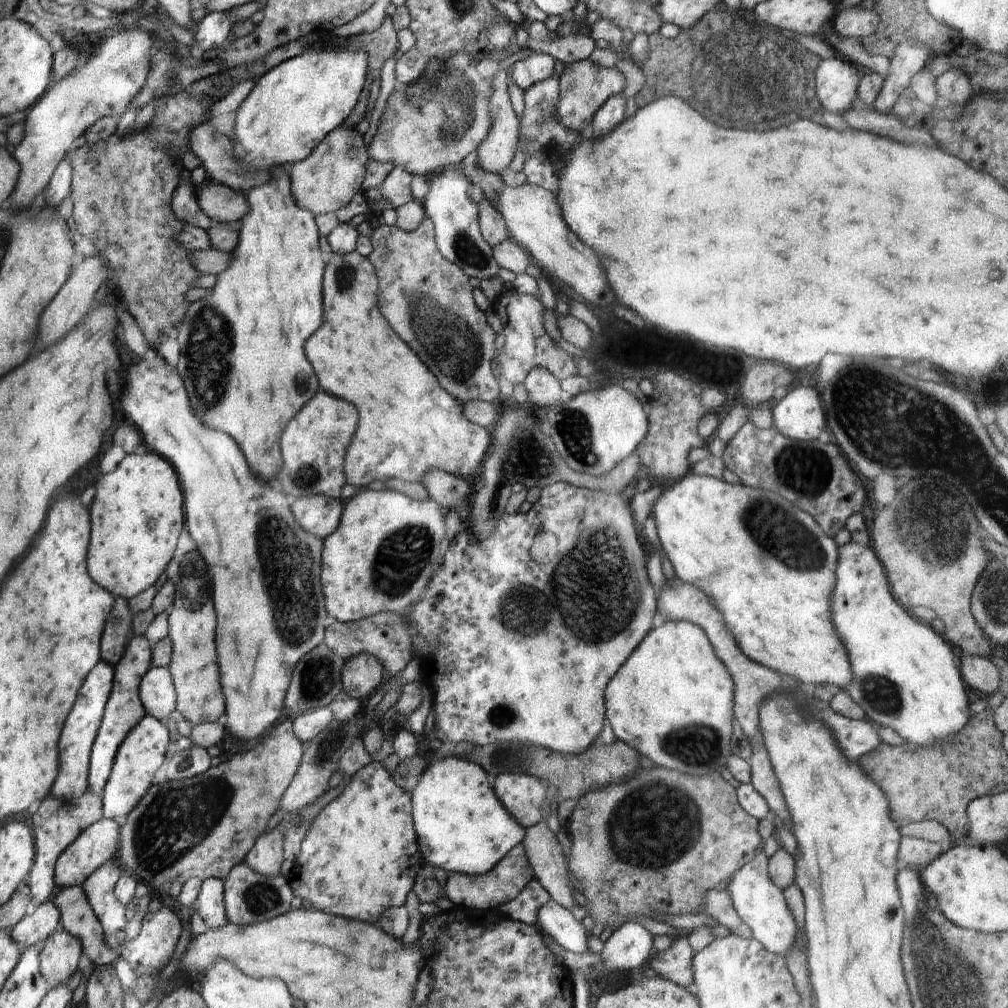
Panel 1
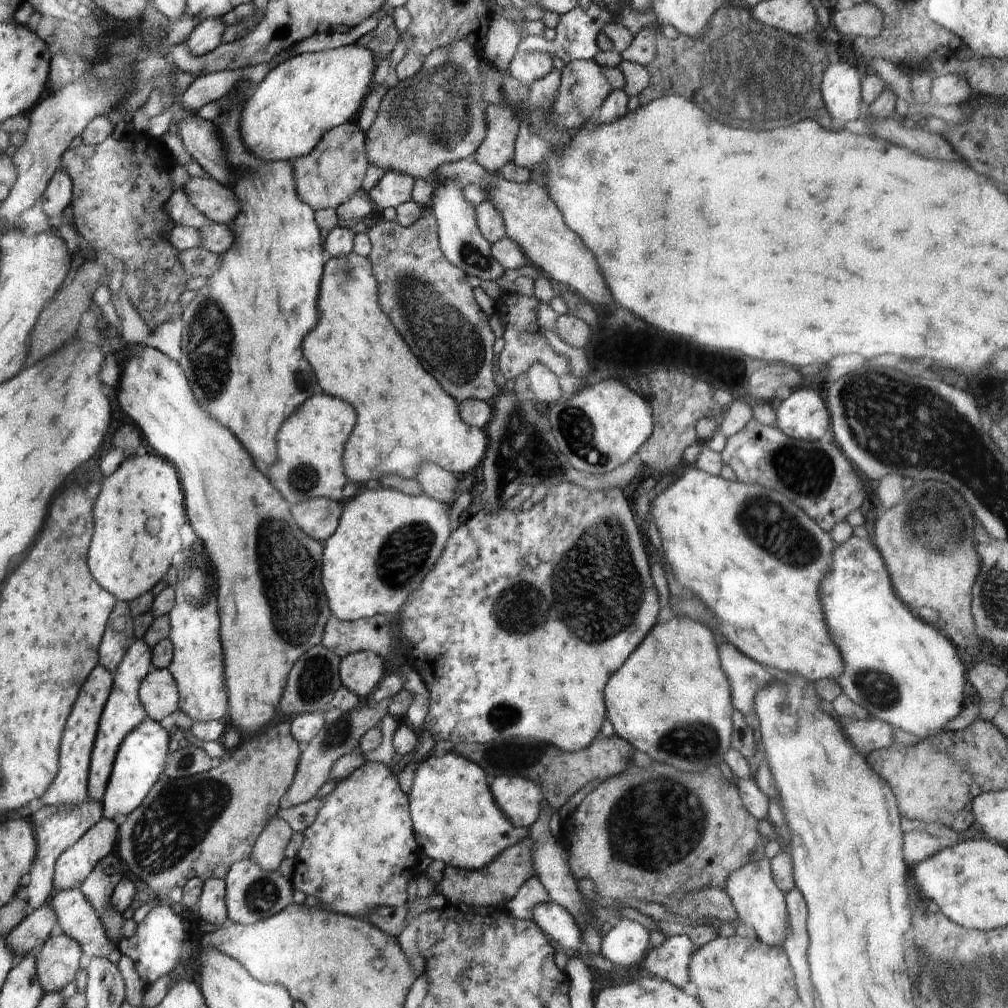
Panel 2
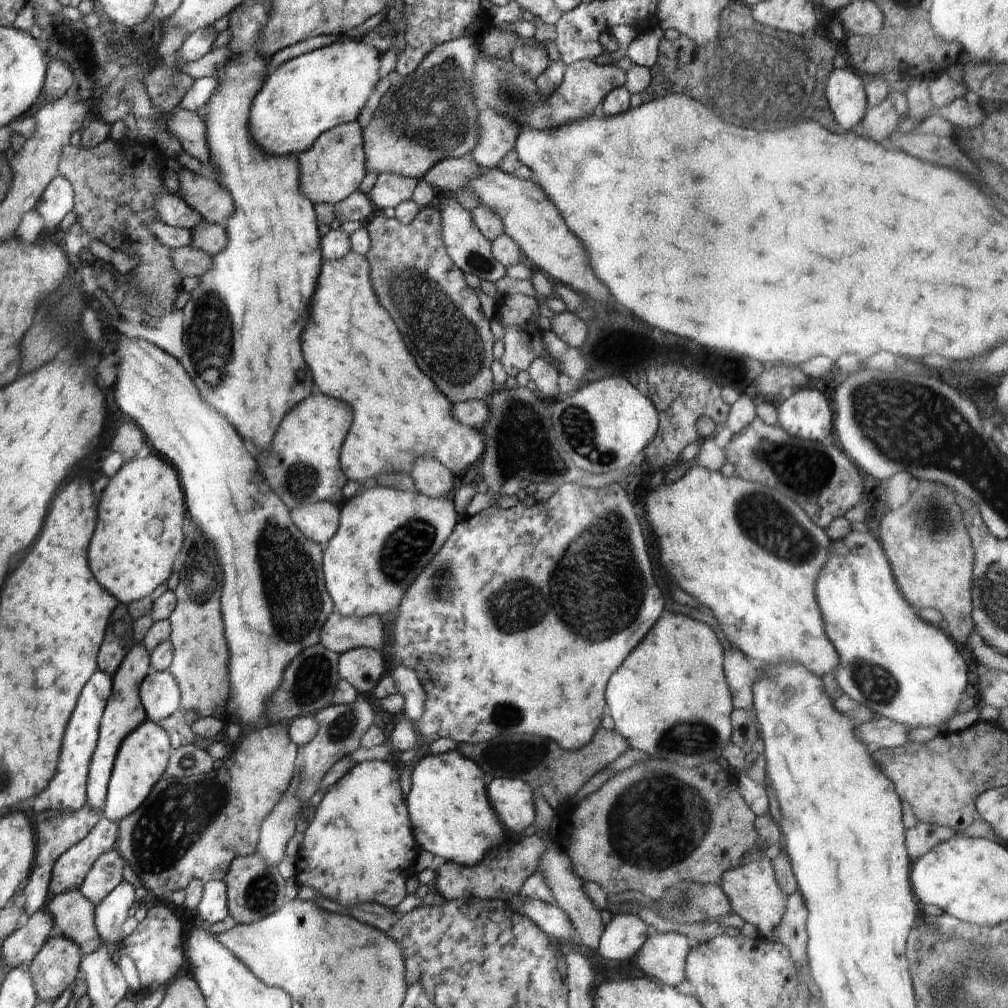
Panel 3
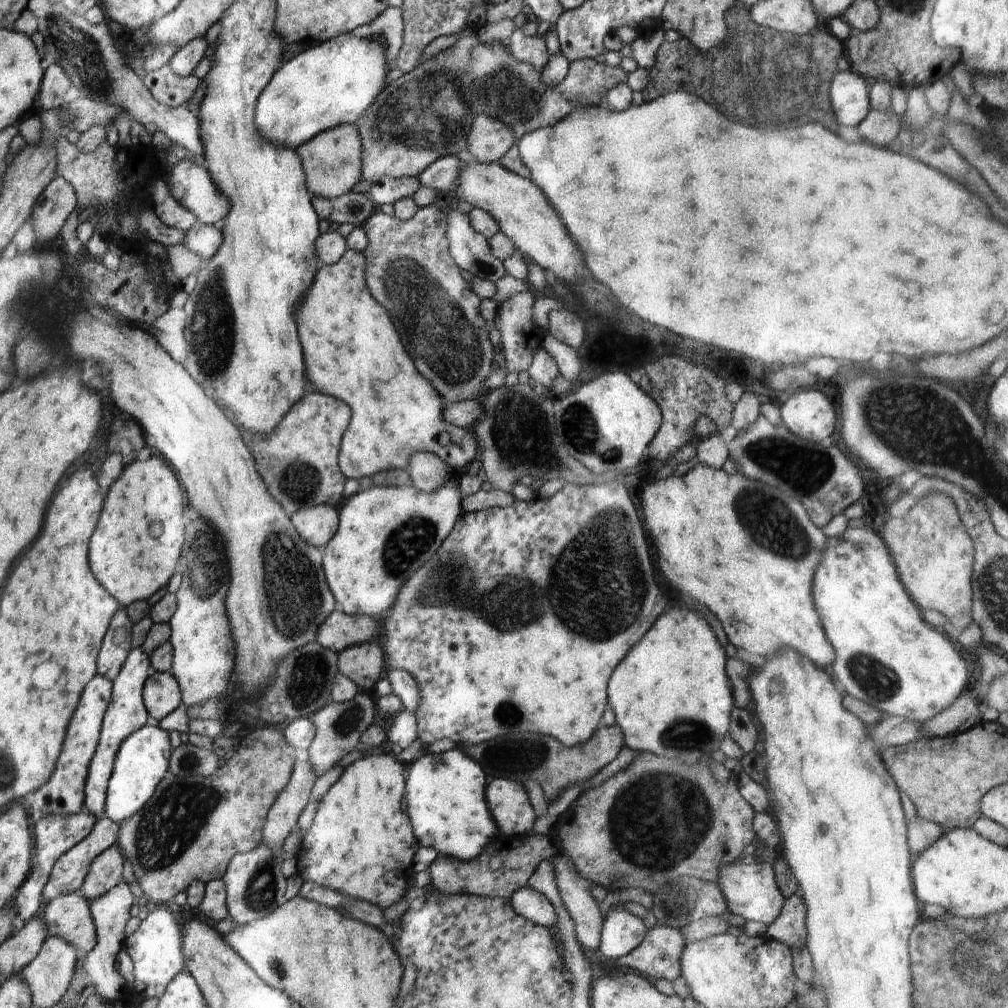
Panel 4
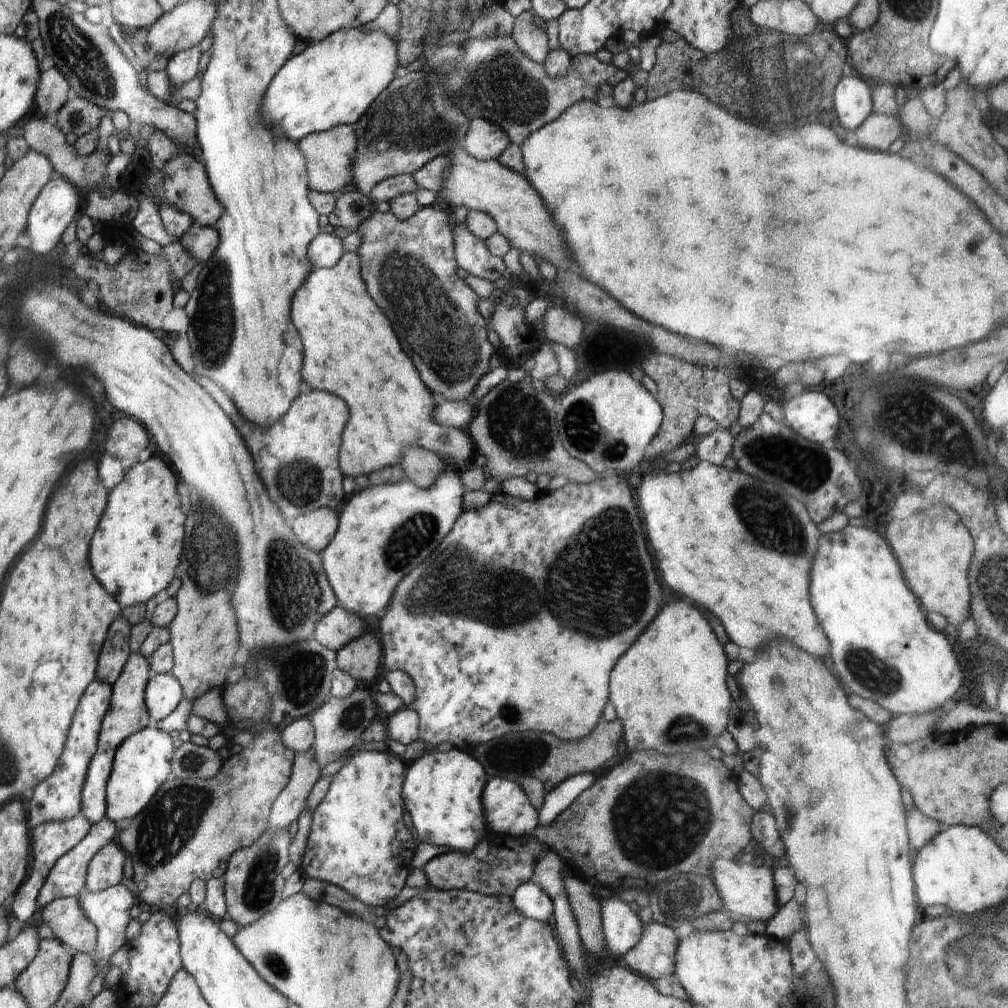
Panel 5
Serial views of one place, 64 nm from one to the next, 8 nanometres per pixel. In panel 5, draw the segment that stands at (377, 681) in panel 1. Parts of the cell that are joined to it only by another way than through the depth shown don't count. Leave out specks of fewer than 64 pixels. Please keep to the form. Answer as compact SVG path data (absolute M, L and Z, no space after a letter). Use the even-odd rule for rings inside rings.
M370 628L360 637L342 645L336 652L337 666L353 676L356 682L368 682L375 678L382 663L381 643Z

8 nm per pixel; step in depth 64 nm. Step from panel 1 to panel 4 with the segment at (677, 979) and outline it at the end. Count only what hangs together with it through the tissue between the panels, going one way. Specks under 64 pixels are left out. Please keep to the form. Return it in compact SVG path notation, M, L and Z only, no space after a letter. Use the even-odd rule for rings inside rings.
M657 924L647 929L644 940L632 952L620 957L620 964L638 970L651 981L672 981L681 974L679 960L685 946L679 929Z

